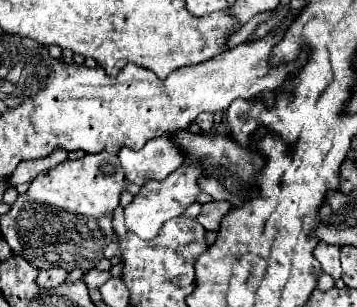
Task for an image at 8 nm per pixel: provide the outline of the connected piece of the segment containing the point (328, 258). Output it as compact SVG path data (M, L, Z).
M318 243L314 249L314 257L320 261L322 269L332 275L334 279L340 277L340 247L338 245L328 245L328 243Z

